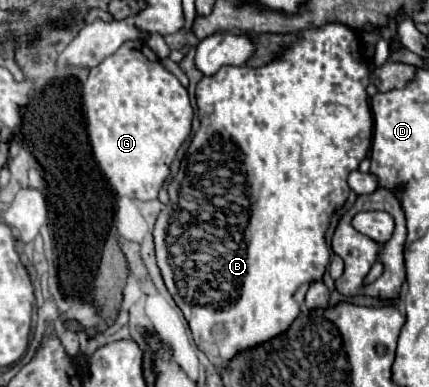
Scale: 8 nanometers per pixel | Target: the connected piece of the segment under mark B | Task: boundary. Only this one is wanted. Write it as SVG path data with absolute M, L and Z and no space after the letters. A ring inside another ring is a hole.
M327 23L317 29L301 31L297 35L297 41L289 43L271 63L267 63L263 67L251 69L245 65L239 65L239 67L225 65L215 75L203 77L197 83L197 111L199 111L201 127L195 133L195 137L191 139L191 145L187 149L187 157L183 159L175 179L167 187L169 203L165 205L165 209L157 217L153 239L155 239L155 259L157 259L157 267L163 275L163 281L167 285L171 297L175 299L177 307L183 311L195 345L209 357L209 361L215 367L225 369L225 361L229 361L229 357L233 357L233 353L237 353L237 349L245 349L245 345L257 345L257 341L267 341L269 337L277 337L277 333L281 333L281 329L287 329L289 323L295 321L309 285L323 277L323 273L329 265L329 249L327 249L327 241L325 241L327 227L331 223L333 213L349 197L351 189L347 185L347 175L359 167L359 161L363 161L369 151L373 117L367 109L367 85L369 85L369 67L367 67L365 57L361 61L359 35L343 23ZM181 183L189 183L189 187L201 187L201 193L205 193L205 195L221 195L221 217L229 217L229 235L225 237L225 241L223 241L223 233L217 231L217 245L199 245L203 249L193 249L193 257L203 259L203 261L193 261L193 257L189 261L175 261L171 257L165 257L165 225L169 225L169 213L173 213L173 209L177 209Z

